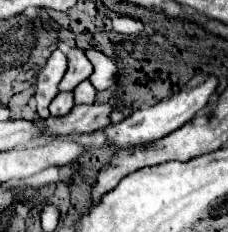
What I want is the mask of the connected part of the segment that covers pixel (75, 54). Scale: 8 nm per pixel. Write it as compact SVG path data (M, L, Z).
M71 49L67 53L67 63L69 67L59 83L59 91L73 91L81 81L89 79L89 75L93 73L93 65L89 63L89 59L81 49Z

